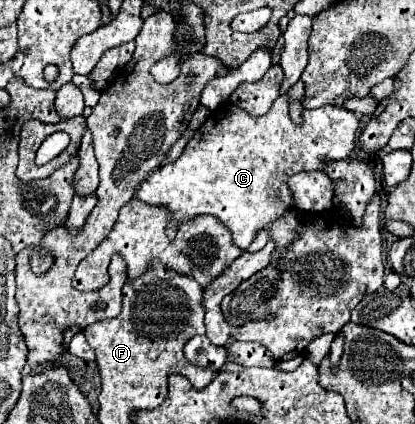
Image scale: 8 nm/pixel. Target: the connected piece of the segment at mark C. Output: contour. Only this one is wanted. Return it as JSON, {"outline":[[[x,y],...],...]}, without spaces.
{"outline":[[[297,82],[287,94],[279,96],[277,102],[273,102],[265,116],[259,118],[233,104],[219,106],[207,116],[205,124],[187,142],[177,162],[153,170],[147,180],[141,182],[141,186],[137,188],[137,198],[149,206],[165,206],[170,212],[171,219],[166,227],[169,240],[175,238],[182,222],[199,214],[207,214],[223,222],[233,236],[233,244],[245,250],[261,228],[269,226],[269,222],[279,218],[285,210],[293,208],[293,196],[287,190],[289,176],[303,170],[321,170],[331,160],[349,158],[349,154],[357,148],[357,114],[345,110],[343,106],[321,106],[317,110],[303,110],[303,124],[295,126],[289,118],[289,100],[299,98],[301,94],[305,94],[305,86],[303,82]]]}

